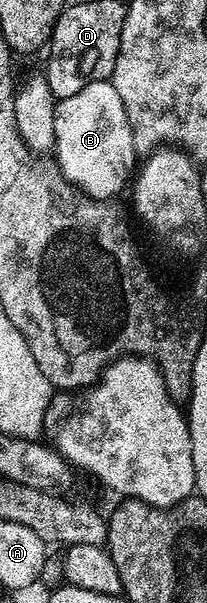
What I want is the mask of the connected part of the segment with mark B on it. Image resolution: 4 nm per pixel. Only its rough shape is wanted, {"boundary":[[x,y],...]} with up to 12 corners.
{"boundary":[[112,80],[58,100],[64,177],[114,200],[137,165]]}

